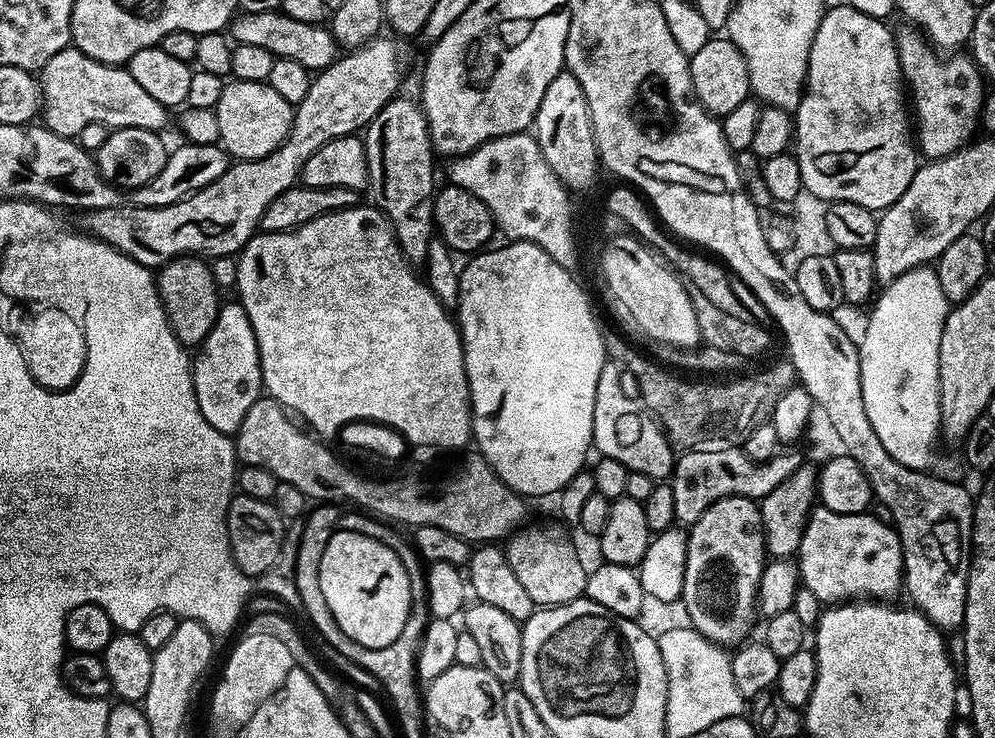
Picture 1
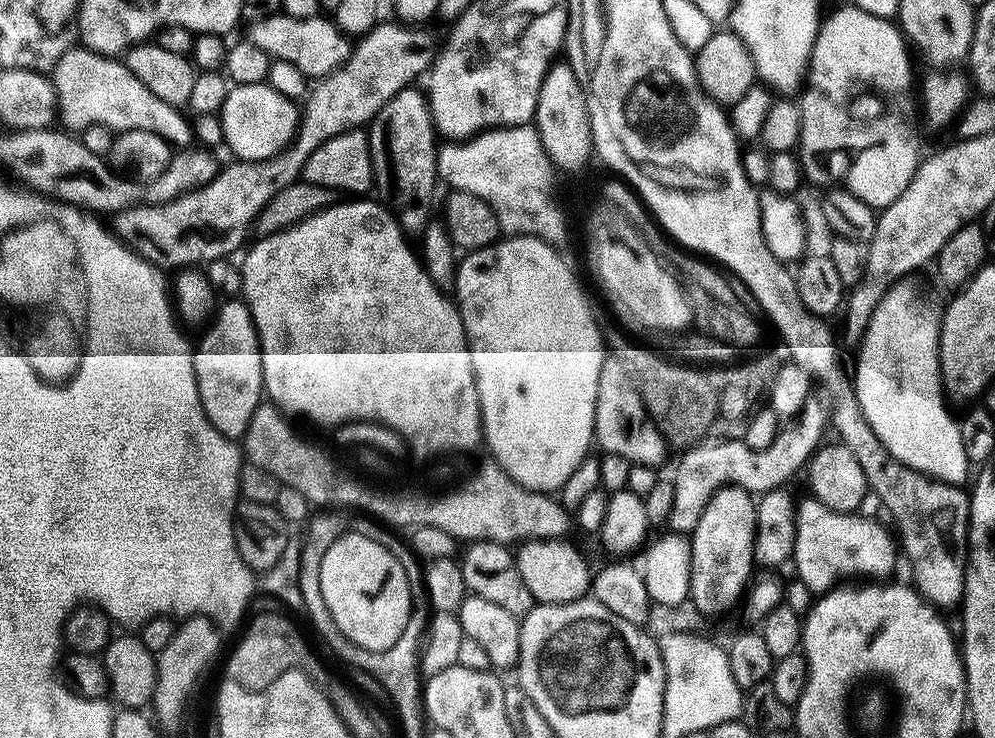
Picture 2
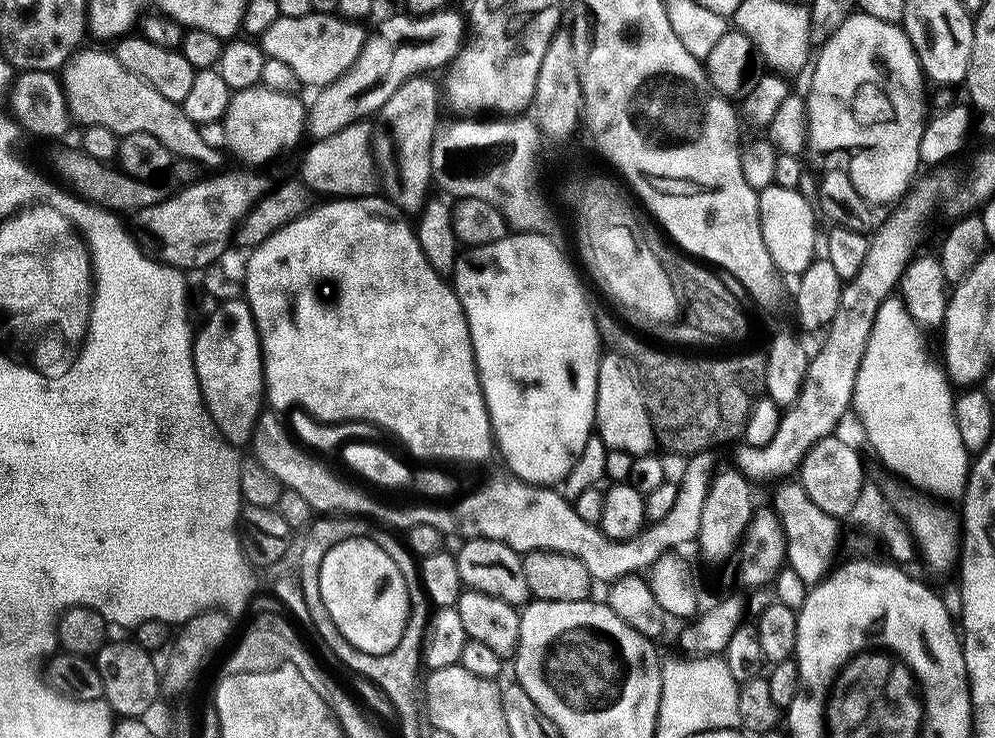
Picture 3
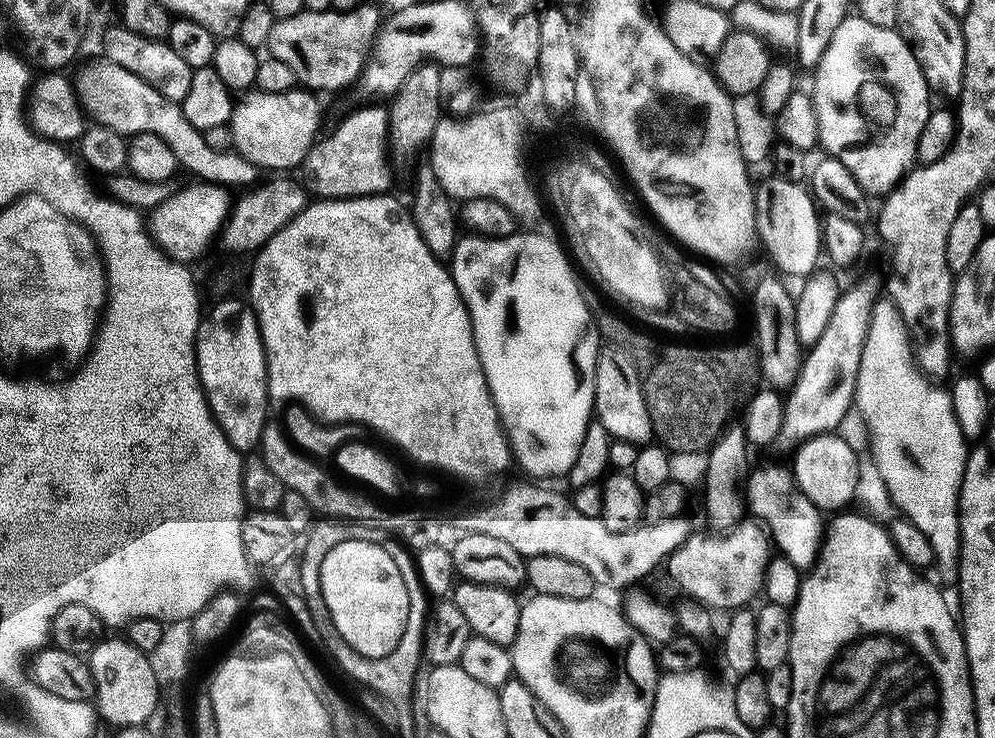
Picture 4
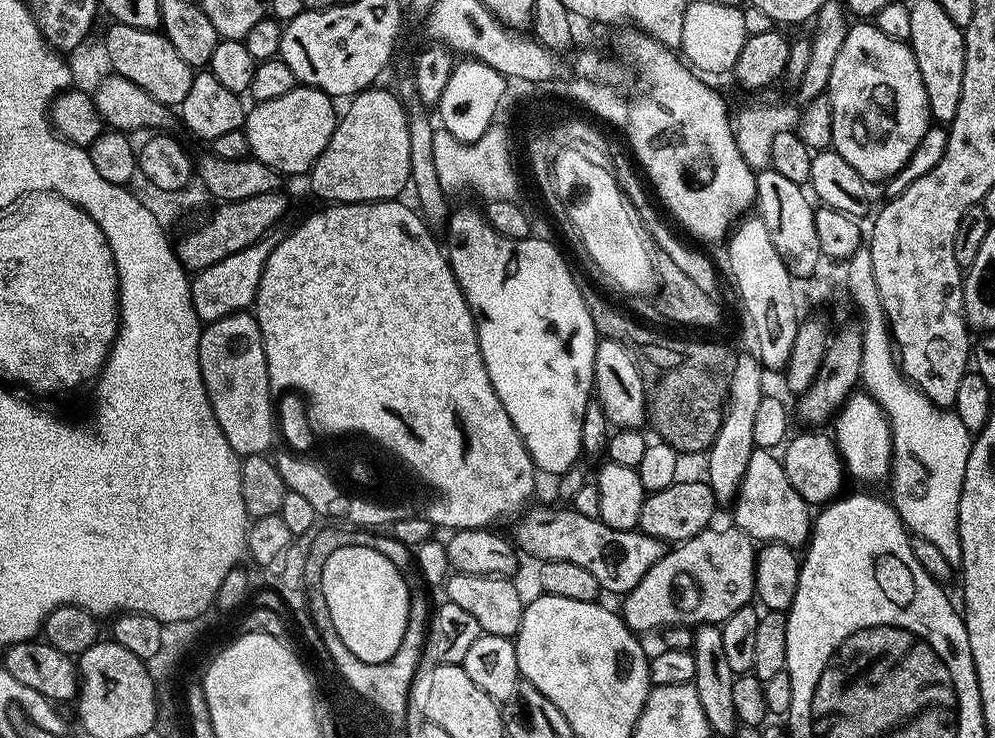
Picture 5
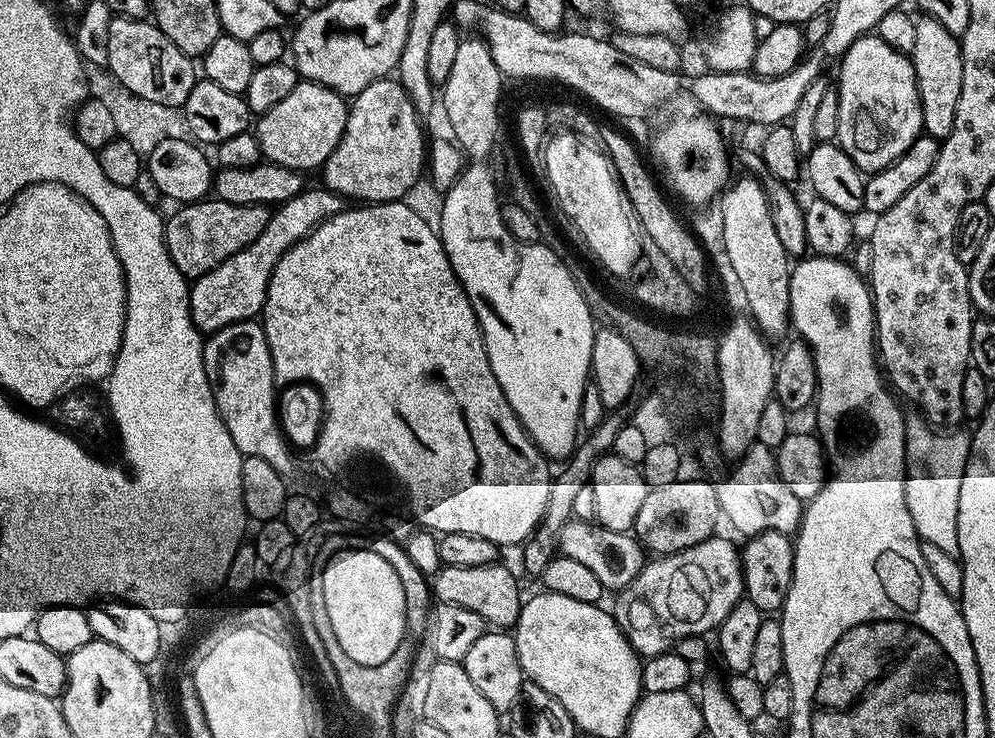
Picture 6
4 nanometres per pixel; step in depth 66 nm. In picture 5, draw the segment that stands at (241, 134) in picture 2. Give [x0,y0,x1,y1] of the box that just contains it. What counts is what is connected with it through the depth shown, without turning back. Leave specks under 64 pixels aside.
[242,86,338,177]

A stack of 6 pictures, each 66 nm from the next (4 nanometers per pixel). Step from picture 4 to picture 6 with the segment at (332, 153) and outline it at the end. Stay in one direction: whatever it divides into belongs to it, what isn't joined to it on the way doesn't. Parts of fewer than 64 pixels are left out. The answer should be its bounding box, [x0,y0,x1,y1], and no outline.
[322,79,426,204]

